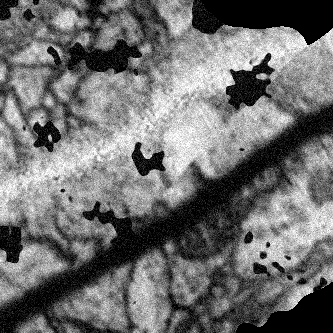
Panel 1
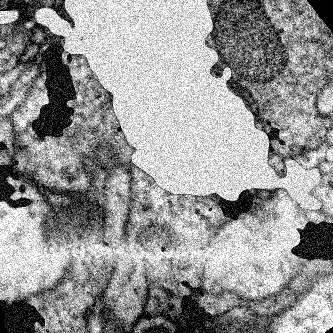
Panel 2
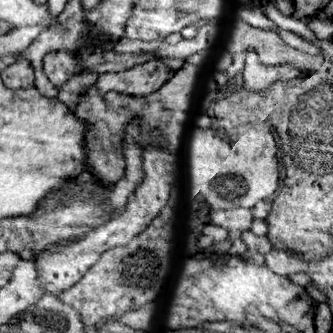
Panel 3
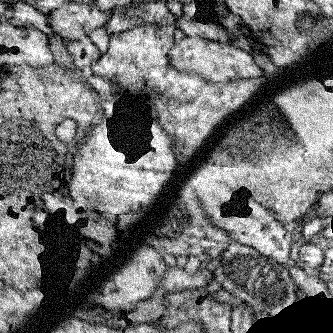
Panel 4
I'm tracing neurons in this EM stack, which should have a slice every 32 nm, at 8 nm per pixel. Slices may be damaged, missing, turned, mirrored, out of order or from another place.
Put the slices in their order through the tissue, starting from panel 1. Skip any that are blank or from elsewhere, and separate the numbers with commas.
1, 4, 2, 3

